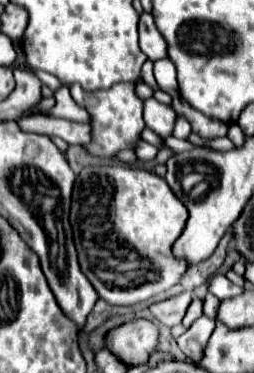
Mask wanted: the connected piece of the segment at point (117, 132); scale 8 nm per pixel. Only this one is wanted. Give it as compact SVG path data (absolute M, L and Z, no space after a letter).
M119 83L111 89L99 89L87 93L81 85L71 85L71 97L79 107L85 107L91 115L93 141L87 149L97 157L115 157L119 149L131 149L139 141L139 133L145 129L143 101L135 95L135 83Z

